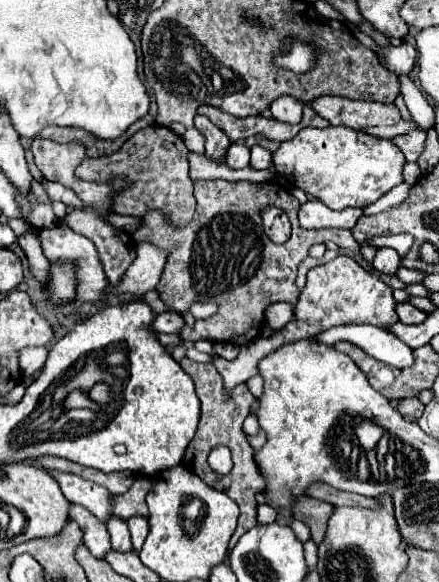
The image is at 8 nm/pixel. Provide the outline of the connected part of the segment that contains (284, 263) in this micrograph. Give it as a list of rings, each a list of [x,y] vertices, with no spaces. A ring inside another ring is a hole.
[[[194,180],[194,196],[196,196],[196,214],[194,214],[194,218],[192,218],[186,226],[178,228],[178,226],[170,224],[170,222],[164,218],[164,214],[160,214],[160,210],[150,210],[148,216],[144,218],[142,228],[138,228],[136,232],[132,232],[132,238],[134,238],[136,242],[152,242],[152,244],[156,244],[156,246],[160,246],[162,250],[168,252],[168,262],[166,262],[164,274],[162,274],[162,278],[160,278],[160,284],[158,284],[158,288],[156,288],[158,294],[160,294],[160,298],[162,298],[162,302],[164,302],[166,306],[170,306],[174,312],[186,314],[186,312],[188,312],[188,306],[190,306],[192,302],[214,302],[214,304],[218,304],[218,312],[216,312],[212,318],[196,320],[196,324],[194,324],[192,328],[186,326],[184,330],[180,330],[180,336],[182,336],[184,340],[206,340],[206,338],[210,338],[212,342],[232,342],[232,344],[238,344],[238,346],[248,344],[250,340],[254,340],[254,338],[260,334],[260,326],[264,324],[264,312],[266,312],[266,308],[268,308],[270,304],[274,304],[274,302],[290,302],[290,304],[296,304],[296,302],[298,302],[298,294],[300,294],[300,292],[298,292],[298,288],[296,288],[296,284],[294,284],[294,280],[296,280],[296,270],[298,270],[298,264],[308,256],[308,248],[310,248],[312,244],[320,244],[320,242],[332,240],[332,242],[336,242],[336,244],[342,248],[342,252],[348,254],[348,256],[354,256],[354,254],[360,252],[360,250],[358,250],[358,242],[352,238],[352,232],[346,230],[346,228],[320,228],[320,230],[304,230],[304,228],[300,228],[300,224],[298,224],[298,208],[300,208],[300,202],[298,202],[292,194],[288,194],[288,190],[282,188],[278,182],[250,184],[250,182],[226,182],[226,180]],[[266,206],[276,206],[276,208],[280,208],[280,210],[284,210],[284,212],[288,214],[288,218],[290,218],[290,222],[292,222],[292,236],[288,238],[288,242],[284,242],[284,244],[274,244],[274,242],[264,234],[264,226],[262,226],[262,216],[260,216],[260,214],[262,214],[262,210],[264,210]]]

